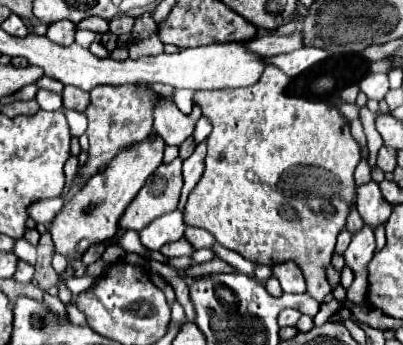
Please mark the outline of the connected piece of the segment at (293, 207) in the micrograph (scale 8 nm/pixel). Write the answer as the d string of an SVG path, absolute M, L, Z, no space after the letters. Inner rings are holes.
M267 65L261 79L255 85L249 85L245 89L223 89L223 91L197 91L193 95L193 103L201 107L203 117L207 117L213 125L211 135L207 137L207 157L205 157L205 173L201 177L201 181L195 185L195 189L189 193L189 199L185 203L183 209L183 219L187 225L191 227L201 227L205 231L209 231L215 241L219 241L225 249L233 249L235 253L241 253L245 259L259 263L259 265L279 265L285 263L289 259L293 259L301 271L305 273L305 281L307 281L307 293L317 299L323 301L323 297L327 293L331 293L331 287L325 279L325 265L331 263L331 253L335 249L335 237L337 233L345 227L345 219L349 213L349 205L355 199L355 181L353 181L353 171L357 167L357 163L361 161L359 155L359 145L357 141L351 137L349 133L349 123L345 123L345 119L341 119L341 113L335 105L327 105L323 101L311 101L311 99L301 99L301 97L287 97L285 95L285 87L289 83L289 77L277 69L275 65Z

